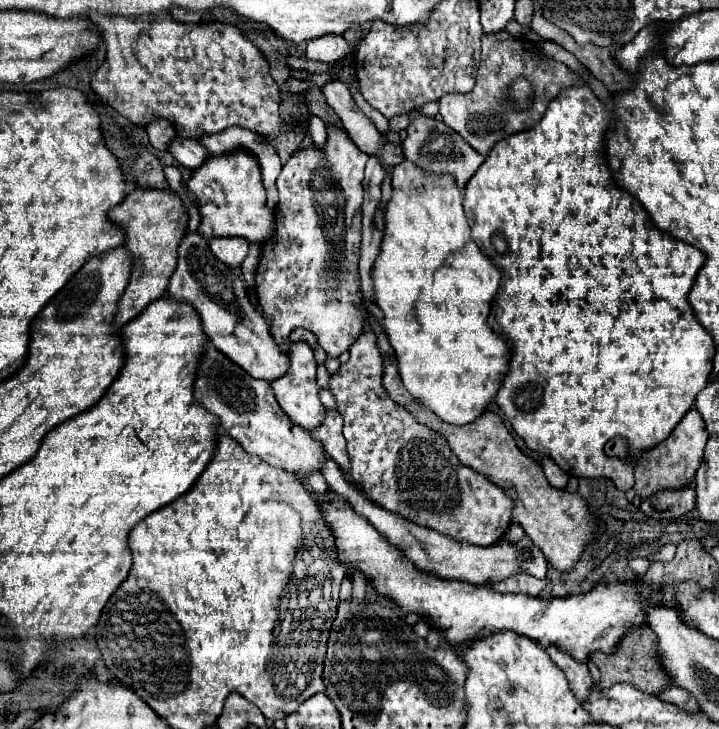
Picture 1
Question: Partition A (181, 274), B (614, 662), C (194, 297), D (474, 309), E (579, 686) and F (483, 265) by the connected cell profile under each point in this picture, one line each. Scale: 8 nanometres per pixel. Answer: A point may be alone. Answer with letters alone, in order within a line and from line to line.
A C
B
D F
E

